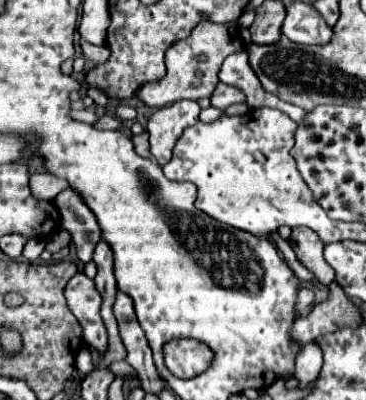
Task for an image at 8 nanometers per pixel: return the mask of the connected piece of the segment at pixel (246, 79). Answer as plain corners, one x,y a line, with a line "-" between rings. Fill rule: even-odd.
247,47
225,59
225,63
219,71
219,81
227,83
227,85
233,85
233,87
239,87
247,95
247,105
251,109
271,107
271,109
279,109
279,111
287,113
297,123
305,121
305,115
307,115
305,109
297,107
297,105
289,105
289,103
281,101
277,95
263,89
263,85
257,79
255,71
249,67

